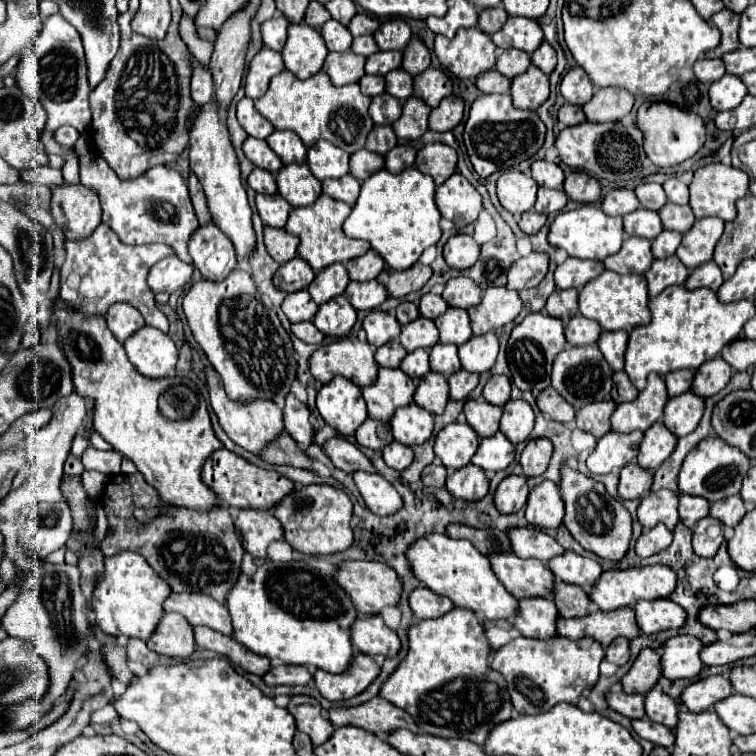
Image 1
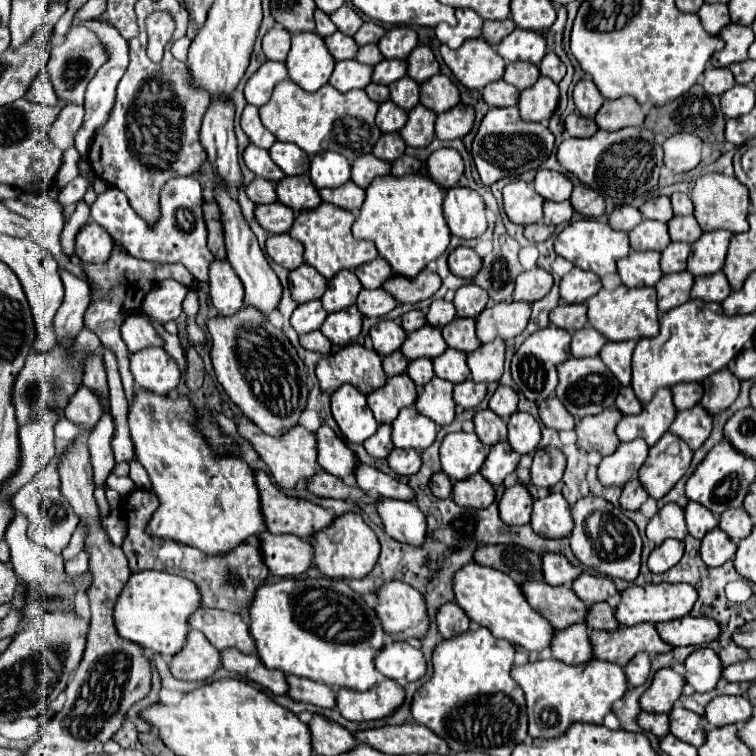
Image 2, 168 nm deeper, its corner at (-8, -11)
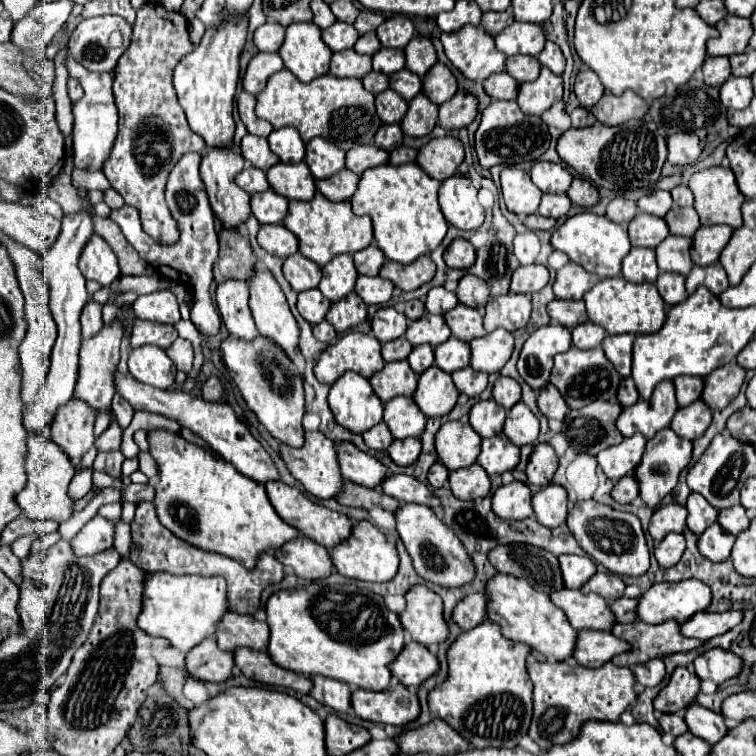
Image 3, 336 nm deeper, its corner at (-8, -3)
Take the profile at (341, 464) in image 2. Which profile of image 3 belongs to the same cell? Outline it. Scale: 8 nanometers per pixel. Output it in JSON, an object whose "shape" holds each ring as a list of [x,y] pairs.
{"shape":[[[336,442],[336,448],[340,472],[346,480],[366,488],[374,488],[380,486],[380,482],[386,478],[388,468],[382,466],[374,456],[358,450],[352,442]]]}

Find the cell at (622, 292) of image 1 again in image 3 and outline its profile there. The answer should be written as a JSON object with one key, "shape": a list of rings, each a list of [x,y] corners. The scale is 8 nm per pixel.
{"shape":[[[622,276],[600,280],[592,290],[584,294],[584,302],[590,320],[604,326],[608,334],[624,334],[624,332],[652,334],[662,328],[666,318],[666,304],[660,298],[654,284],[650,282],[632,284]]]}

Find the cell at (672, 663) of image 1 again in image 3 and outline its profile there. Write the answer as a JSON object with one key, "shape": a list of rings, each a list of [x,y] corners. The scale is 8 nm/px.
{"shape":[[[722,648],[706,650],[694,660],[696,676],[700,680],[708,678],[716,684],[722,684],[724,680],[736,676],[740,672],[740,666],[742,666],[742,660],[736,654],[722,650]]]}

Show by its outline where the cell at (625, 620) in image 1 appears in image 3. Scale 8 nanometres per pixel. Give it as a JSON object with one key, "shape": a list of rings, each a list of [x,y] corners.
{"shape":[[[640,620],[632,624],[614,624],[610,632],[626,640],[628,644],[632,644],[632,650],[612,658],[612,662],[616,662],[618,666],[628,666],[628,668],[640,662],[648,662],[652,658],[662,658],[674,652],[688,652],[692,648],[702,646],[700,640],[682,636],[680,626],[674,620],[668,620],[668,624],[656,624],[656,626],[644,624]]]}

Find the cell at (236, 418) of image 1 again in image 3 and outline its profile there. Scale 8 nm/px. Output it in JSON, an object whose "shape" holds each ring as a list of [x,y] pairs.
{"shape":[[[314,430],[314,432],[306,432],[304,434],[304,446],[300,448],[292,448],[284,442],[280,442],[278,448],[286,468],[290,470],[290,474],[304,486],[304,490],[316,498],[332,498],[340,492],[342,488],[342,476],[338,470],[338,462],[336,462],[336,444],[326,438],[322,432]]]}

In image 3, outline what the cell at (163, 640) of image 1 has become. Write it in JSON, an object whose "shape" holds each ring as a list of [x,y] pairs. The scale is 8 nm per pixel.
{"shape":[[[214,638],[202,640],[186,654],[186,672],[198,680],[222,682],[232,674],[234,656],[232,652],[220,652]]]}

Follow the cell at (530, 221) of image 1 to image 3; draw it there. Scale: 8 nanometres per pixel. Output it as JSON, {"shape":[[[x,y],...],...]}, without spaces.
{"shape":[[[530,214],[524,218],[524,226],[528,230],[550,230],[556,226],[556,220],[554,218],[544,218],[540,214]]]}

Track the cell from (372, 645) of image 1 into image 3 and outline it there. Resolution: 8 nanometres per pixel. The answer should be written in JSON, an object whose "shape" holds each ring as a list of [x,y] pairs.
{"shape":[[[408,642],[396,660],[388,666],[392,676],[398,678],[404,686],[416,688],[422,680],[432,676],[440,666],[438,658],[420,642]]]}

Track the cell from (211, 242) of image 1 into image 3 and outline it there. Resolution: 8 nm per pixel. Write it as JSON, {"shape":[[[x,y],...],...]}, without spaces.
{"shape":[[[226,280],[218,284],[216,304],[232,336],[252,340],[258,334],[248,308],[248,284],[244,284],[244,280]]]}

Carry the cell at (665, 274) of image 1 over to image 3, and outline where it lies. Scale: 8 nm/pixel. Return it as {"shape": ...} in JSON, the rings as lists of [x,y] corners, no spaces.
{"shape":[[[662,272],[662,274],[658,276],[658,280],[656,280],[656,288],[658,288],[662,300],[664,300],[668,306],[680,304],[682,300],[688,298],[686,288],[684,288],[684,276],[680,276],[680,274]]]}

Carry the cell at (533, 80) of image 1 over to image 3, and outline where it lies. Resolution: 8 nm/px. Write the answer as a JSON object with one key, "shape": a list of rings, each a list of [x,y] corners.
{"shape":[[[542,68],[540,76],[534,82],[520,84],[516,102],[520,104],[522,112],[540,116],[560,98],[562,98],[562,78],[552,74],[548,68]]]}

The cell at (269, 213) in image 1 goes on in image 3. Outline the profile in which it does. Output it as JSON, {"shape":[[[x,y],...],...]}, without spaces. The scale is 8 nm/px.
{"shape":[[[274,190],[252,194],[250,206],[260,224],[282,224],[288,214],[288,198],[276,194]]]}

